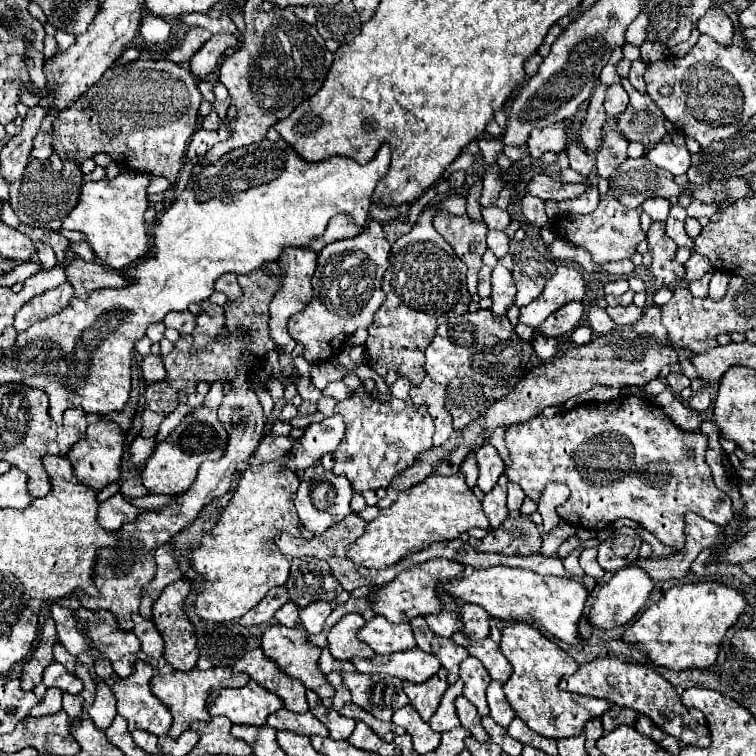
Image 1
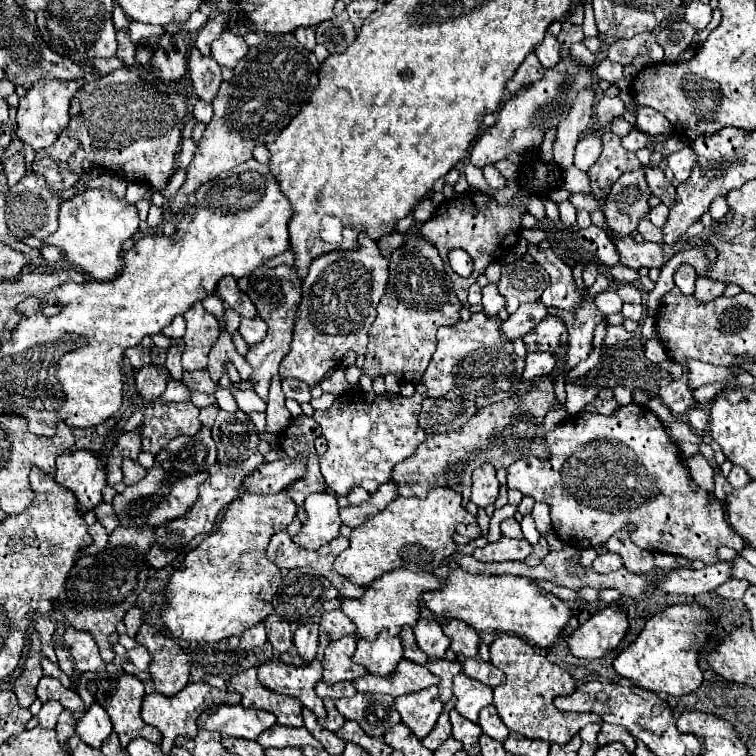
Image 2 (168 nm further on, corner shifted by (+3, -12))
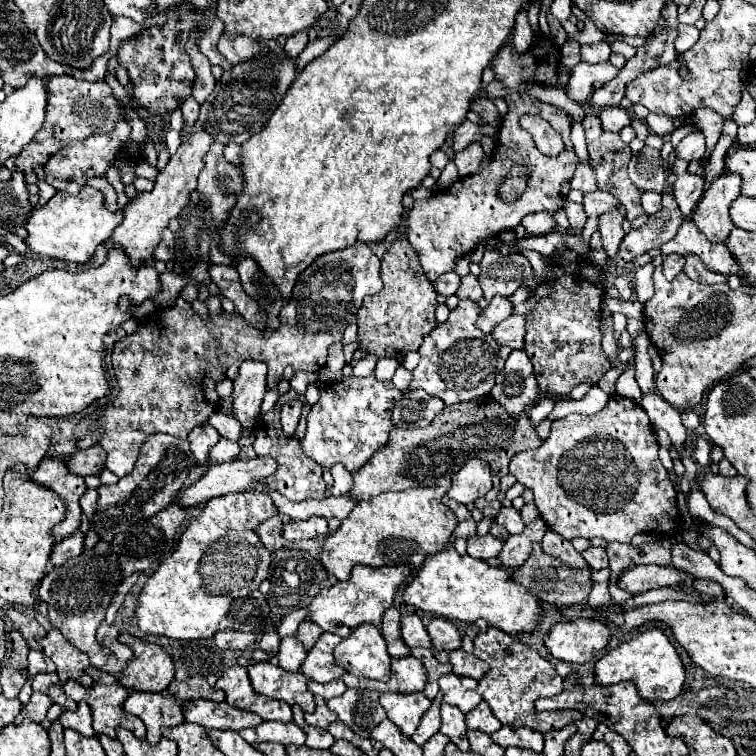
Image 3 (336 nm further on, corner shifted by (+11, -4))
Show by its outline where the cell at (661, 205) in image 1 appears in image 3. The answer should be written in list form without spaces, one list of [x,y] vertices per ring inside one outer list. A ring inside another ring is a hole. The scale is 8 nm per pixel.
[[[644,192],[642,194],[642,208],[644,208],[644,212],[650,216],[650,214],[656,214],[662,206],[660,206],[660,194],[656,194],[656,192]]]

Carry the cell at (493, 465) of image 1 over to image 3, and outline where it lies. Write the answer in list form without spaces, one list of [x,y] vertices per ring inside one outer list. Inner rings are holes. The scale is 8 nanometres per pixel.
[[[468,460],[454,476],[452,476],[452,488],[448,490],[448,496],[454,498],[460,504],[474,502],[482,498],[488,490],[492,490],[492,480],[490,480],[490,466],[480,460]]]

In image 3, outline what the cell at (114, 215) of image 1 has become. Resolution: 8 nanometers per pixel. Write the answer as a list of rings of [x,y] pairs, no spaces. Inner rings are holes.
[[[84,186],[78,196],[56,192],[48,204],[36,208],[26,224],[28,246],[38,256],[50,256],[68,262],[90,262],[94,250],[106,242],[122,220],[122,212],[110,212],[104,206],[104,194],[92,186]]]

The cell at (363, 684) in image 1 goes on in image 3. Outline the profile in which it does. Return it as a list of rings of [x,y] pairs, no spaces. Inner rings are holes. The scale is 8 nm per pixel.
[[[346,690],[342,696],[328,700],[328,708],[338,714],[338,720],[352,728],[358,736],[368,738],[372,728],[376,728],[386,712],[378,702],[380,692],[376,690]]]

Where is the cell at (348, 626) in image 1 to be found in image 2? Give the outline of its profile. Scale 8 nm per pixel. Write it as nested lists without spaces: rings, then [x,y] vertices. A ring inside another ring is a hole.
[[[344,636],[344,640],[336,640],[332,642],[332,646],[328,646],[324,650],[324,658],[322,658],[322,666],[324,666],[324,682],[326,684],[338,684],[338,682],[352,682],[356,678],[366,676],[368,672],[364,672],[364,668],[360,668],[354,660],[352,660],[352,652],[356,650],[356,636]]]

